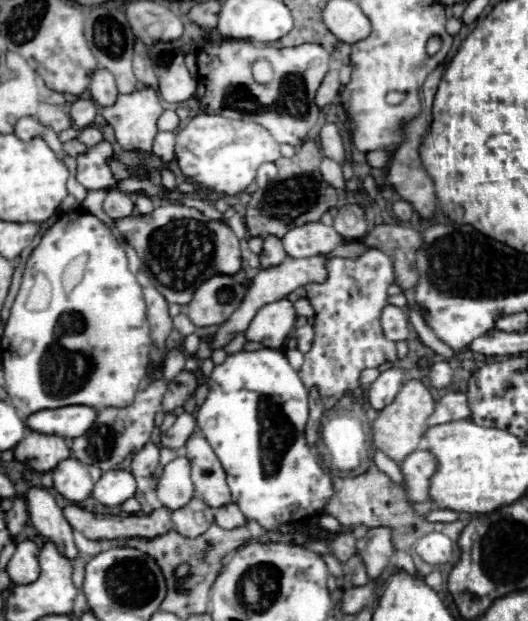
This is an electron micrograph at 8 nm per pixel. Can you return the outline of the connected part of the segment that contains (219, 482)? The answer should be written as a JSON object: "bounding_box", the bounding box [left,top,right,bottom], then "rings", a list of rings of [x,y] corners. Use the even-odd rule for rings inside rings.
{"bounding_box":[186,433,230,509],"rings":[[[200,433],[188,439],[186,457],[192,463],[192,481],[196,495],[212,509],[226,505],[230,501],[230,491],[226,485],[224,469],[210,443]]]}

